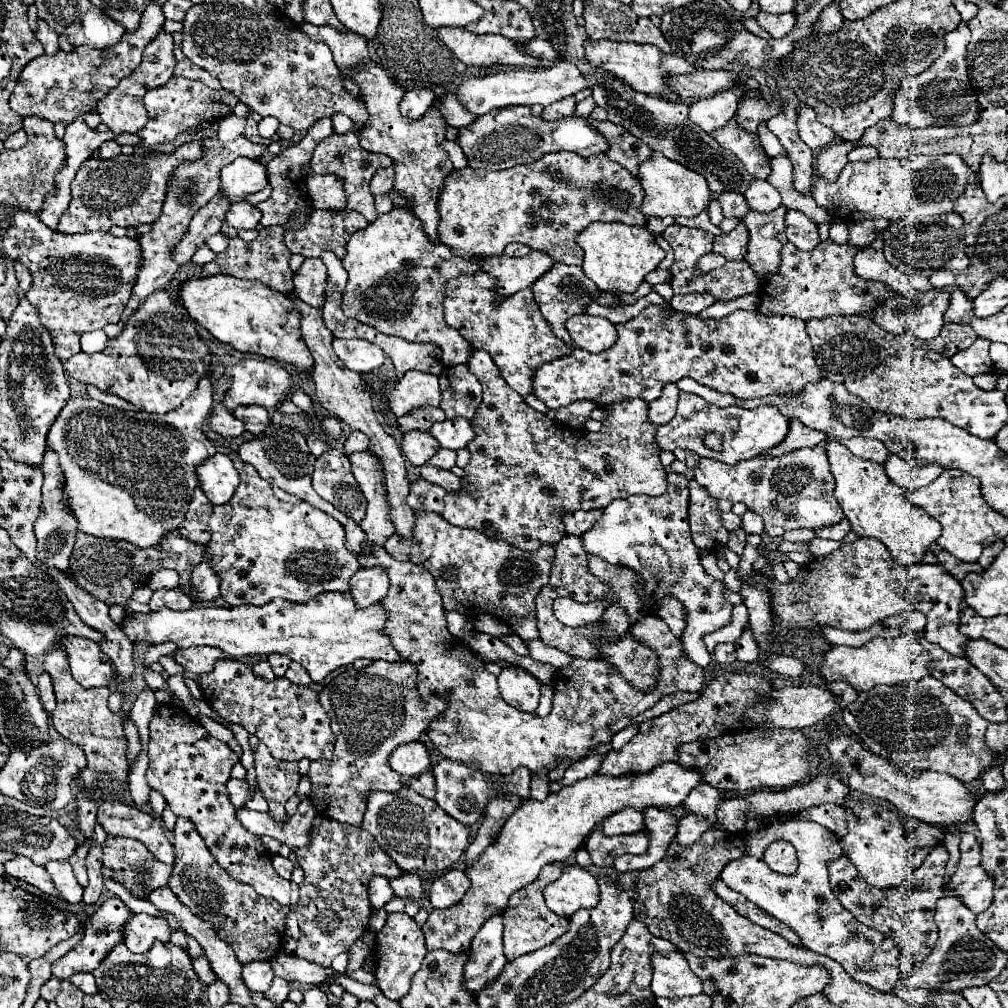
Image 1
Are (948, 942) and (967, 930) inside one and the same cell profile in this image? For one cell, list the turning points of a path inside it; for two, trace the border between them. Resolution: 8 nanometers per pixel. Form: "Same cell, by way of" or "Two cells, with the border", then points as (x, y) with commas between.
Same cell, by way of (956, 935)

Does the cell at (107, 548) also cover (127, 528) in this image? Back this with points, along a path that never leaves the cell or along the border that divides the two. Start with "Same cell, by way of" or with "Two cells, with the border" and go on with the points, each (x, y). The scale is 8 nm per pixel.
Two cells, with the border (79, 532), (88, 533), (100, 538), (128, 541), (135, 544), (135, 547), (146, 549), (160, 543), (163, 537), (170, 532), (179, 530)

